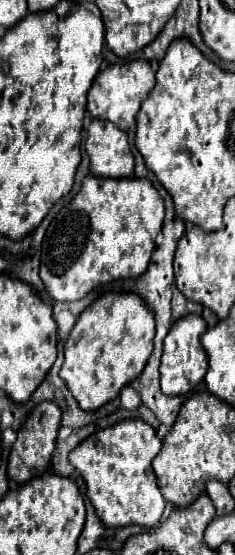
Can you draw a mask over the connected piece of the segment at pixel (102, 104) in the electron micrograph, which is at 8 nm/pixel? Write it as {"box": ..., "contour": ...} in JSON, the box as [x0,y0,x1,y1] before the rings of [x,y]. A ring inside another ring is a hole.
{"box":[87,59,155,131],"contour":[[[133,59],[123,65],[109,65],[95,77],[87,93],[87,111],[97,119],[111,121],[121,131],[127,131],[135,123],[135,115],[141,109],[141,101],[147,97],[153,85],[155,85],[155,73],[145,59]]]}

